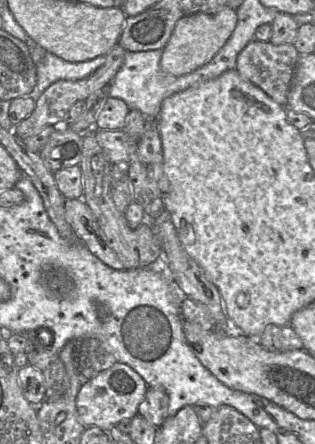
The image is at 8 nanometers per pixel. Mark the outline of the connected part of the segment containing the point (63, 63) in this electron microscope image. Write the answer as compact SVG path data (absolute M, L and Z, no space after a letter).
M46 51L37 63L37 83L31 96L36 100L52 83L58 80L86 78L105 63L106 56L83 62L69 62Z

